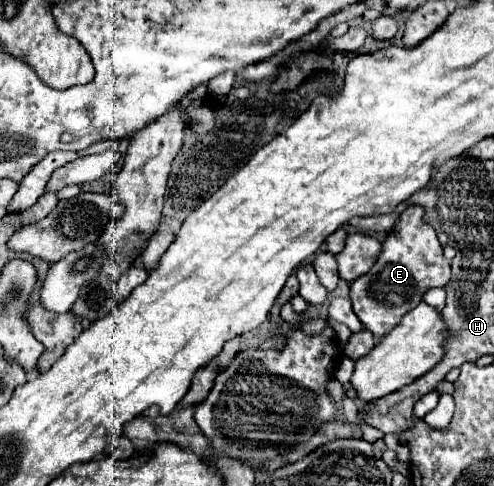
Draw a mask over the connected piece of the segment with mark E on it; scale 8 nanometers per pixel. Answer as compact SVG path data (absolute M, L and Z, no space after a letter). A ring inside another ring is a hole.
M408 205L398 217L394 229L382 241L382 253L378 255L374 267L350 283L350 299L354 313L374 335L392 331L406 311L414 309L422 295L432 287L444 287L450 281L450 263L442 255L442 245L438 243L436 231L424 221L422 205ZM402 223L422 223L418 229L400 227Z

